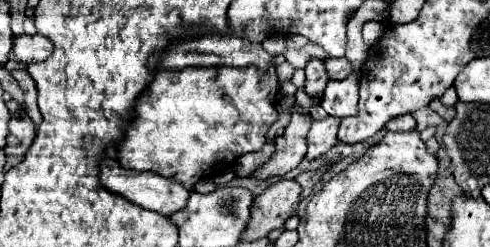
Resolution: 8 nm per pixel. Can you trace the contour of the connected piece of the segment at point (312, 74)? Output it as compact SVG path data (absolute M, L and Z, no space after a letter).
M309 61L309 65L305 67L305 73L307 73L307 81L305 81L305 93L311 95L311 97L321 97L323 95L323 89L329 81L329 75L327 75L327 69L325 69L325 61Z

